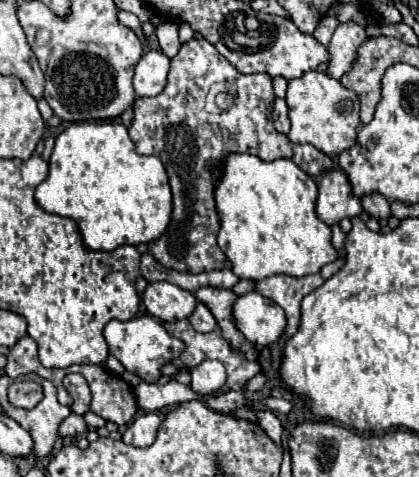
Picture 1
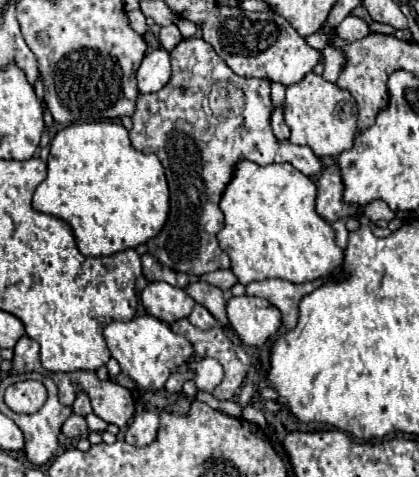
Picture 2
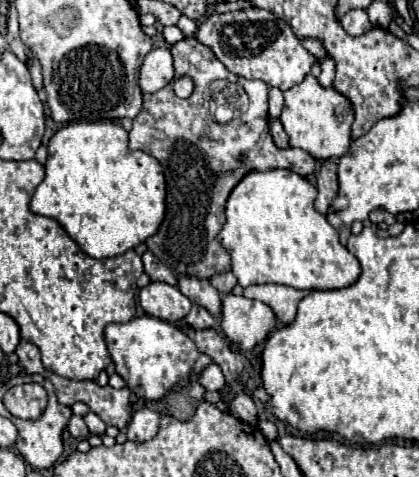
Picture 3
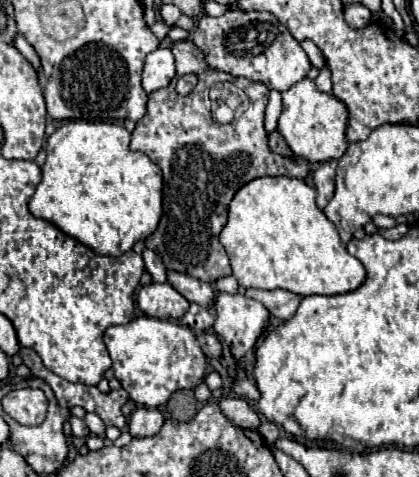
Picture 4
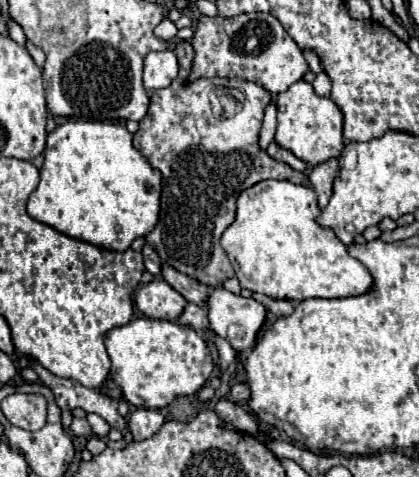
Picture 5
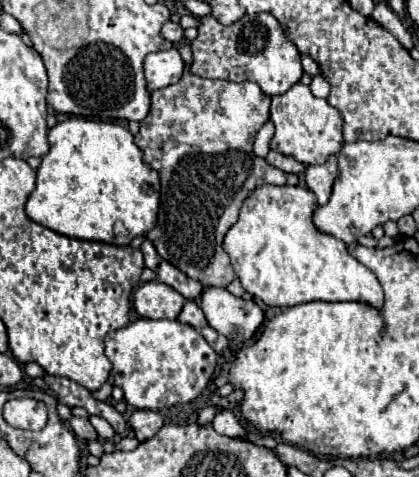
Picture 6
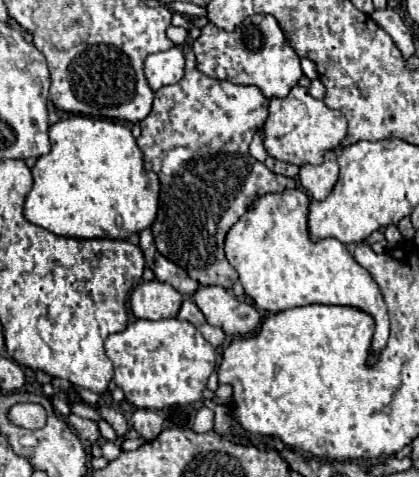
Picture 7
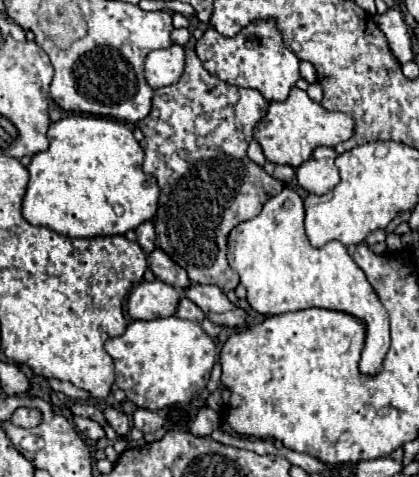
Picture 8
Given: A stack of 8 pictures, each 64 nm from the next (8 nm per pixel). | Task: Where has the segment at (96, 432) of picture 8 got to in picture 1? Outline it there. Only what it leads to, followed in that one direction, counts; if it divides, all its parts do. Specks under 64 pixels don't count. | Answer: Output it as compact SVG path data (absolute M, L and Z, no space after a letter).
M70 414L68 418L62 420L60 428L58 428L58 434L60 436L80 436L80 434L86 434L86 422L82 416L78 414Z

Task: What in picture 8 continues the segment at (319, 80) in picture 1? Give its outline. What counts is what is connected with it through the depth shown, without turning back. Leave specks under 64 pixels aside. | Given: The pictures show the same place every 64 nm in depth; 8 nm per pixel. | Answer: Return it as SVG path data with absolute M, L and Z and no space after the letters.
M292 88L290 96L284 102L270 102L268 114L256 124L254 138L264 150L266 160L274 164L288 164L298 168L312 158L312 152L318 146L330 146L348 140L354 134L354 120L344 112L328 112L318 102L310 100L308 94L300 88Z

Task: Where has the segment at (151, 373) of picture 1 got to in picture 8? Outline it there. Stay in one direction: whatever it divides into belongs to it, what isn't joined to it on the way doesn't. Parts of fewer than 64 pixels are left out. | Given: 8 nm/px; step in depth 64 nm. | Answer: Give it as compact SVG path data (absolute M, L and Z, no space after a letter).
M176 316L134 320L122 336L110 338L104 348L114 360L116 386L124 390L126 398L138 408L148 410L162 410L166 406L188 404L194 398L200 398L218 358L216 344L202 326Z

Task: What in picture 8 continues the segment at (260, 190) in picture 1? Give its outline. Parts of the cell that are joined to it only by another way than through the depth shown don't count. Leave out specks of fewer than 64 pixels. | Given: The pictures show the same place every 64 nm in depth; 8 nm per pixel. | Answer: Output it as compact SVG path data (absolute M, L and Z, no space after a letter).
M284 188L278 196L272 196L262 212L246 222L240 222L228 236L228 262L230 266L238 272L242 286L248 292L248 302L250 306L264 314L264 316L274 316L274 314L284 314L284 312L294 312L294 310L304 310L304 308L328 308L328 310L342 310L366 324L366 346L362 352L360 360L360 372L364 374L376 374L382 366L382 360L388 352L390 346L390 328L388 328L388 312L380 304L380 298L376 296L376 290L368 282L366 274L358 268L358 264L348 256L346 246L340 244L338 240L330 240L322 248L312 248L312 244L306 238L304 232L304 200L302 196L292 190Z

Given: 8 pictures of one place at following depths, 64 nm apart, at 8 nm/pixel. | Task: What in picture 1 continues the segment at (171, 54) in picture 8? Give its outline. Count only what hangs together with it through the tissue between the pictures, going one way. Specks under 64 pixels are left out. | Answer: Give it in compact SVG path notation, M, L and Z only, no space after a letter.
M160 50L146 52L134 68L134 92L136 96L158 96L164 90L170 70L170 60Z

